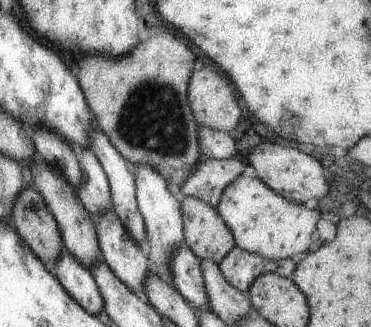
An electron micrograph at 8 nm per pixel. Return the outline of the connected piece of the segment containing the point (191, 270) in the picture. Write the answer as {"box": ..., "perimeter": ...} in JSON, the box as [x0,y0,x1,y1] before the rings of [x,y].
{"box":[169,245,211,311],"perimeter":[[[181,245],[172,252],[169,273],[173,280],[173,287],[193,309],[211,311],[202,273],[200,258],[189,248]]]}

